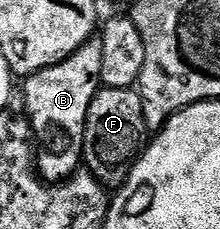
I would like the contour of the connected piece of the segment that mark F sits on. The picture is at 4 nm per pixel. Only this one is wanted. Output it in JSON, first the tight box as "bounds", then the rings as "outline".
{"bounds":[82,87,149,189],"outline":[[[103,87],[89,105],[85,121],[82,162],[86,170],[108,189],[118,189],[131,176],[135,162],[145,150],[149,132],[145,125],[145,109],[141,109],[138,90],[126,87]]]}

